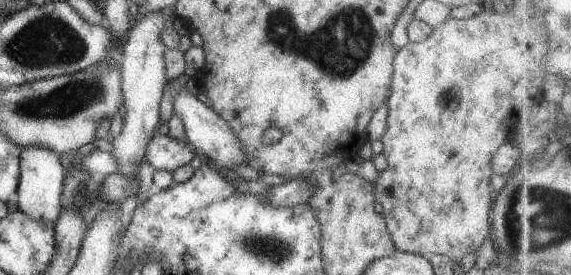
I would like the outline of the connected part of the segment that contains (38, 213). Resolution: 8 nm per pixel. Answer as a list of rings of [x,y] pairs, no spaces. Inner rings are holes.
[[[27,146],[20,153],[20,174],[17,186],[17,205],[20,212],[26,213],[31,219],[41,220],[49,226],[55,225],[62,212],[62,189],[64,186],[65,168],[61,166],[61,155],[47,148]]]

